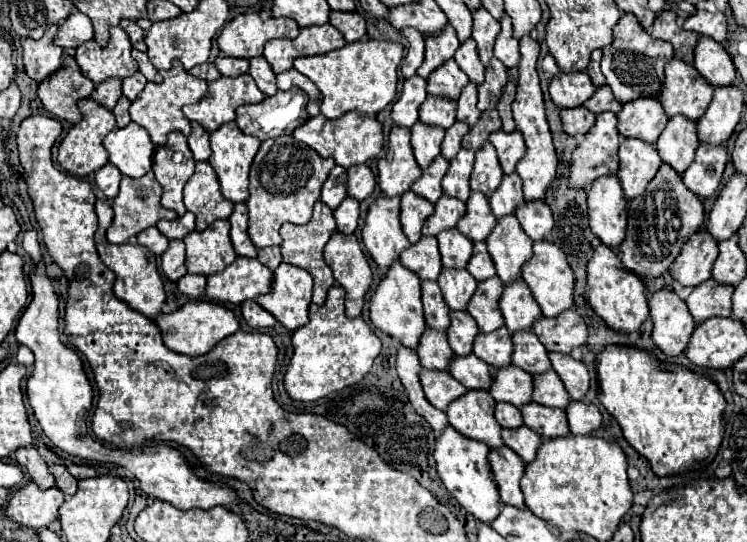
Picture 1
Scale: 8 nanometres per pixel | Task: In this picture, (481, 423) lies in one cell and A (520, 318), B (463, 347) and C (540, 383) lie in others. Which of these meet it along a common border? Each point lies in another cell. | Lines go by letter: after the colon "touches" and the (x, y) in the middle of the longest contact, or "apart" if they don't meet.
A: apart
B: apart
C: apart

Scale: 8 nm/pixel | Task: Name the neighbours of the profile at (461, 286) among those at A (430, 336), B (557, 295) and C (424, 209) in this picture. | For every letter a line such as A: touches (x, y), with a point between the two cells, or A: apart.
A: apart
B: apart
C: apart

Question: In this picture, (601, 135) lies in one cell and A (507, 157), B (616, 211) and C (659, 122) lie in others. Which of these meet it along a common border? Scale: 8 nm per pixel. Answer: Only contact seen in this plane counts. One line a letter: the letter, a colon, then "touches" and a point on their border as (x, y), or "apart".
A: apart
B: touches (602, 176)
C: touches (617, 125)

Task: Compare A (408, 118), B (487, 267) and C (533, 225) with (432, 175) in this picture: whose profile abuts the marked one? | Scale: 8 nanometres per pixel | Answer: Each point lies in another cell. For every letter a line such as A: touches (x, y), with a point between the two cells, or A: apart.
A: apart
B: apart
C: apart

